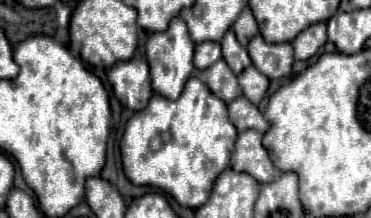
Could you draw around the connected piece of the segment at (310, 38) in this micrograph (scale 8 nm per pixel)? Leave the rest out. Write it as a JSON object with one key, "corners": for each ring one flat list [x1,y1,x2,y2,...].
{"corners":[[315,23,305,31,301,31,291,45,295,49,295,59,307,61,313,55,317,55,325,43,327,43,327,27,325,23]]}

